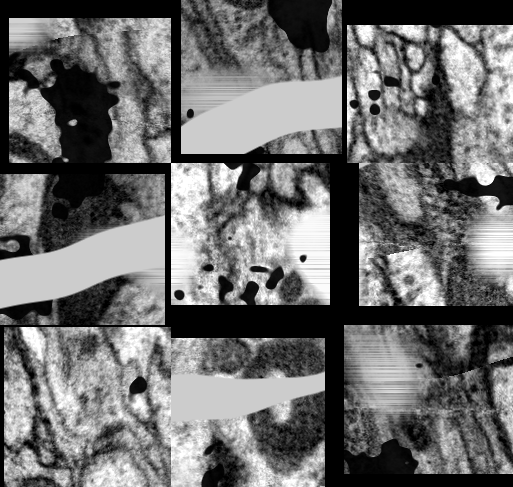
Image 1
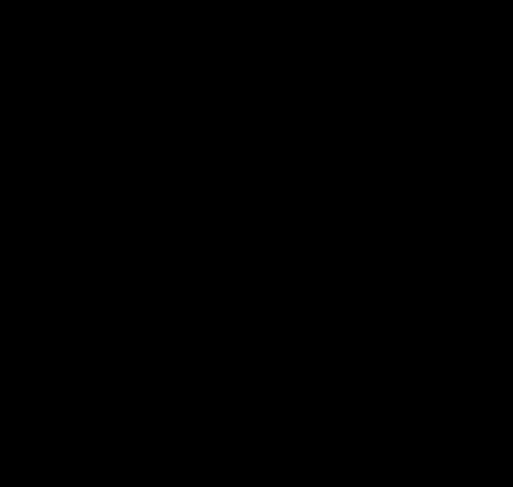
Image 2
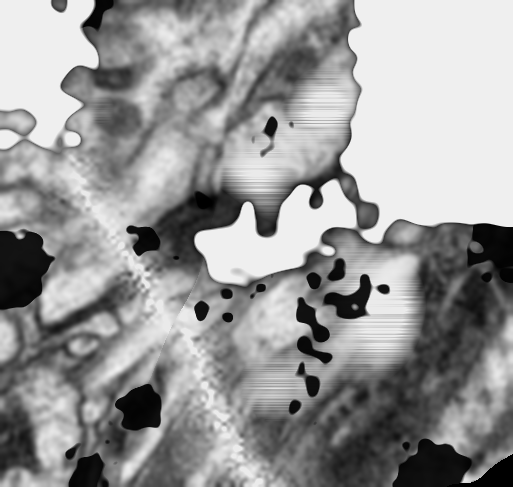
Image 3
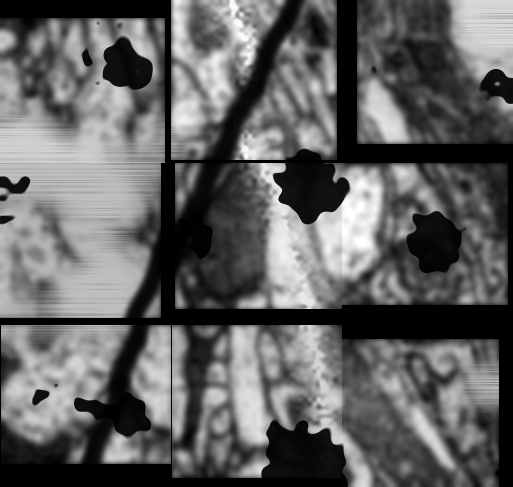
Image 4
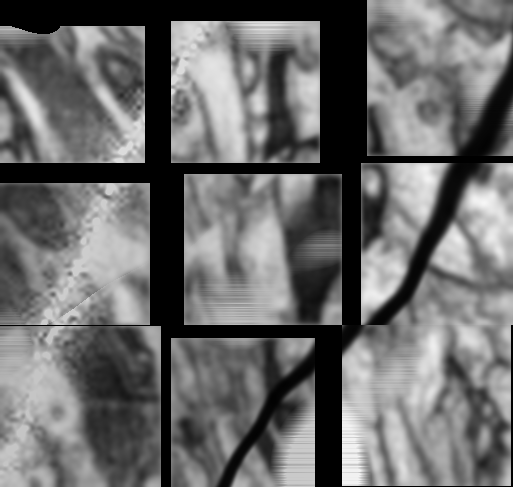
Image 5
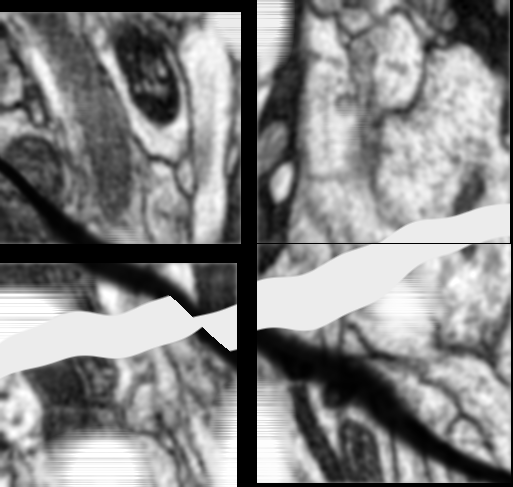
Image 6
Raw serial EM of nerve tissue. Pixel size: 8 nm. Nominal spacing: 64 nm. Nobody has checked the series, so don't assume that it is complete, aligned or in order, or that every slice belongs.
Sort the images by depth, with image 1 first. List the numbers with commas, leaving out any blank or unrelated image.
1, 3, 4, 5, 6

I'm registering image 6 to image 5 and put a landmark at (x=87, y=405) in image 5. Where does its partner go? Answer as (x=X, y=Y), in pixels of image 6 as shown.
(x=45, y=412)

